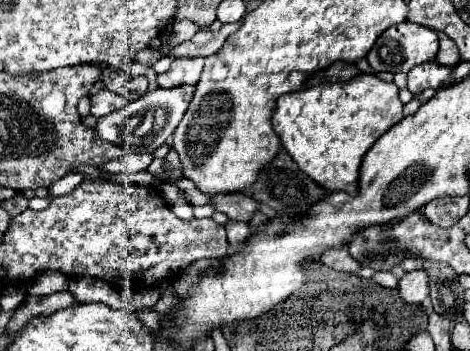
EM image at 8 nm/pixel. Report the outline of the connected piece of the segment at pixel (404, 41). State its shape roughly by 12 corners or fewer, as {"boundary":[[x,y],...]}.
{"boundary":[[390,26],[366,56],[374,72],[406,72],[436,58],[438,36]]}

